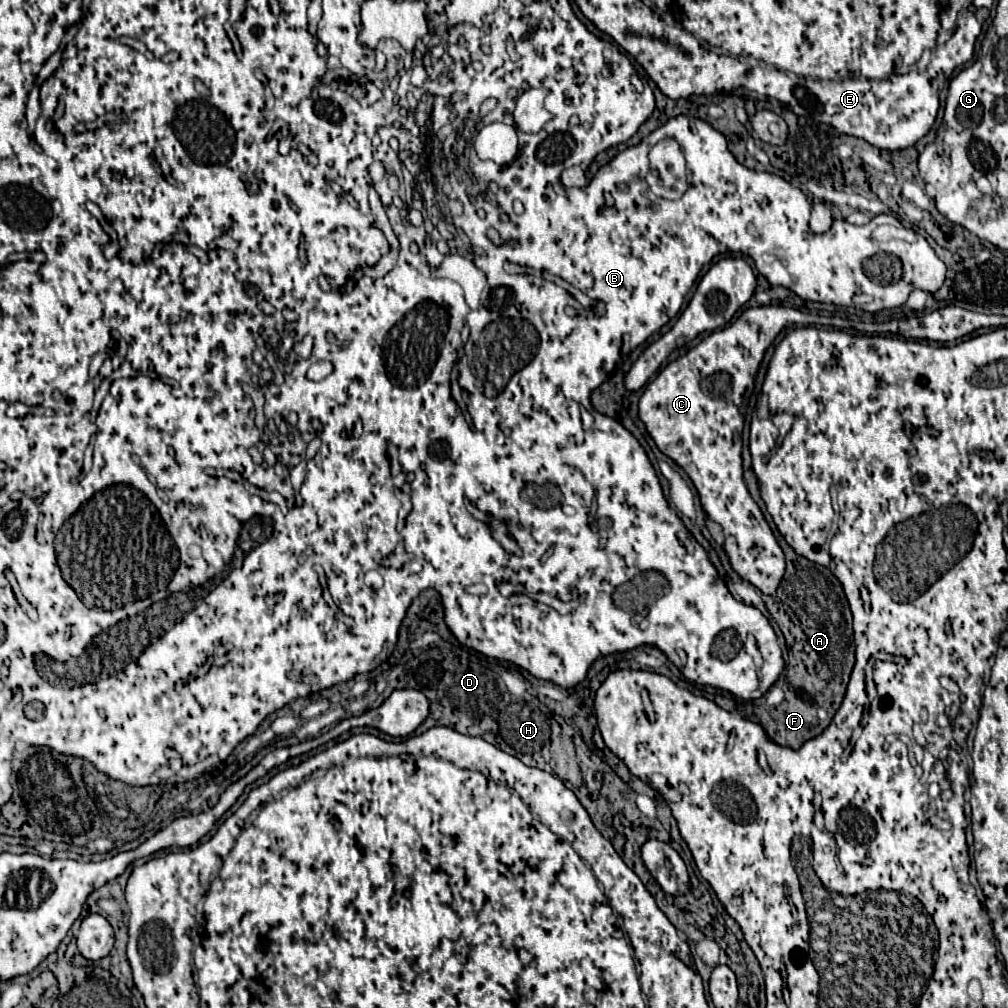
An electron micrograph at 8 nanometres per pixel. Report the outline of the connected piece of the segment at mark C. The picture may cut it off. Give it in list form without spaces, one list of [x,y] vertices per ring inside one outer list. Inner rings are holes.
[[[758,306],[744,310],[734,322],[728,326],[712,332],[706,336],[696,348],[692,348],[688,354],[680,356],[678,360],[670,362],[644,390],[640,396],[640,420],[646,424],[648,434],[654,438],[656,446],[670,456],[678,466],[686,470],[686,474],[692,478],[702,508],[706,510],[706,516],[714,522],[718,522],[724,528],[726,536],[726,552],[734,566],[734,570],[760,588],[764,594],[774,594],[784,570],[786,570],[786,556],[782,548],[778,546],[772,528],[764,520],[762,510],[752,500],[744,480],[742,480],[742,430],[744,430],[744,414],[740,414],[740,406],[744,400],[744,394],[748,388],[754,386],[760,362],[764,358],[766,348],[772,344],[772,340],[780,334],[782,328],[792,324],[816,324],[816,326],[834,326],[832,318],[812,315],[794,308],[784,306]]]

